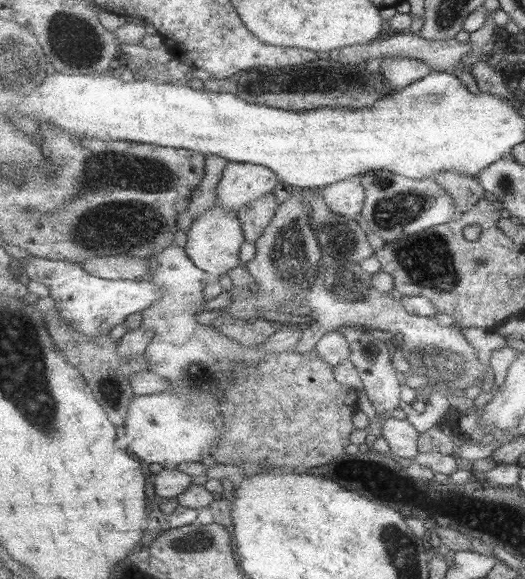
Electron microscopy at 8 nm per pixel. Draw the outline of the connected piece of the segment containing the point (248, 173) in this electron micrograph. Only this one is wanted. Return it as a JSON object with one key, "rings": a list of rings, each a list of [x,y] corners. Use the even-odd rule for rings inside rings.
{"rings":[[[228,162],[217,185],[217,200],[221,208],[238,212],[281,188],[279,176],[265,165]]]}

